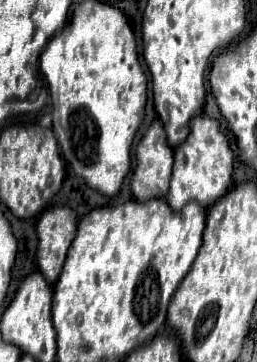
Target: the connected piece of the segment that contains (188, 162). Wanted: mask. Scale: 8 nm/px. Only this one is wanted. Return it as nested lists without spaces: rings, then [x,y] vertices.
[[[199,114],[191,122],[191,132],[187,140],[175,148],[175,164],[167,202],[173,210],[181,210],[187,202],[199,202],[203,208],[211,208],[231,188],[233,184],[231,174],[233,174],[233,152],[229,148],[229,140],[221,132],[217,120]]]

